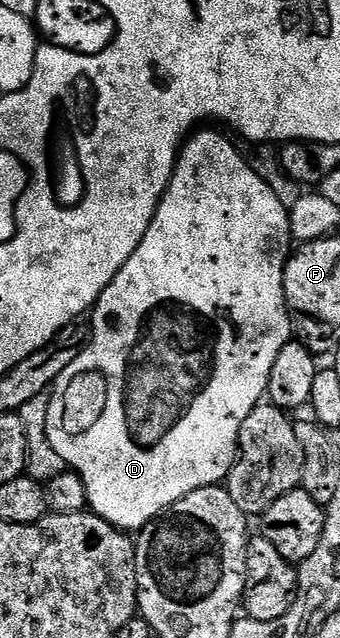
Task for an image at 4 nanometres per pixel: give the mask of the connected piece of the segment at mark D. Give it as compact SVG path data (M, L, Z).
M196 132L186 139L177 153L173 177L155 210L155 218L151 218L151 226L147 226L147 234L143 234L143 242L139 242L135 254L127 258L119 274L115 274L107 290L103 290L93 305L93 332L91 328L85 349L79 358L75 358L75 362L71 362L71 366L67 366L67 370L63 370L63 374L59 374L48 393L47 438L51 446L63 458L66 469L76 472L83 482L91 511L111 526L130 534L146 528L185 495L203 487L220 485L228 477L237 460L237 439L243 422L247 422L247 414L251 414L251 410L255 410L255 406L262 403L268 393L271 366L275 366L279 350L290 343L295 332L283 290L285 264L291 255L289 208L279 202L279 198L275 198L275 190L271 190L271 186L267 186L255 170L251 170L240 147L237 149L227 137L217 132Z

